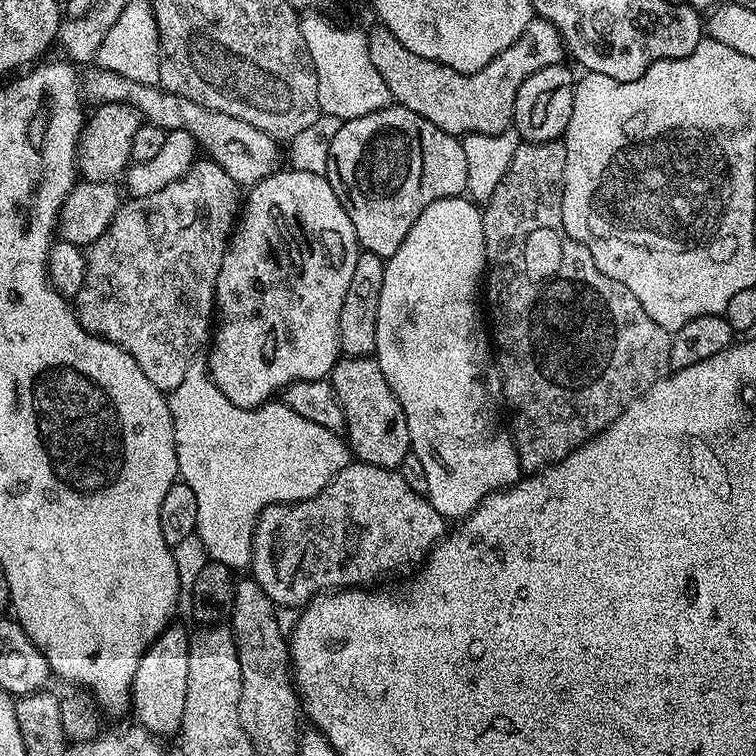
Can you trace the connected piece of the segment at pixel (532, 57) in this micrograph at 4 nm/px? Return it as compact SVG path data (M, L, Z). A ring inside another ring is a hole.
M533 18L530 26L522 30L522 38L518 38L518 42L502 50L498 58L477 72L450 70L450 66L442 62L422 58L406 50L406 46L402 46L402 42L398 42L398 38L394 38L394 34L383 26L371 29L368 56L378 74L382 74L382 82L386 82L392 100L399 107L414 110L414 114L434 122L438 130L446 130L446 134L460 138L470 132L497 136L509 131L513 127L516 91L522 82L526 82L530 74L546 70L546 66L561 63L565 59L566 49L557 28L550 22Z

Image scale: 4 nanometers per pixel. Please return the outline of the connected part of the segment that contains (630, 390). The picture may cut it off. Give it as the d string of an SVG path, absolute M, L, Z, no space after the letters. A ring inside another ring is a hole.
M563 139L542 142L541 144L529 144L527 142L517 143L516 149L514 150L514 158L510 162L506 174L498 182L494 194L486 201L482 208L482 215L484 217L484 258L486 261L486 312L490 317L490 339L494 345L496 363L500 369L500 375L504 382L504 399L511 407L513 404L513 406L517 408L516 421L511 421L510 431L516 442L516 453L520 456L521 469L528 474L535 474L543 469L549 468L551 464L559 464L561 460L565 460L575 448L580 448L587 440L597 436L606 426L613 424L614 421L634 403L634 401L642 394L646 394L646 390L650 390L650 386L657 384L658 381L664 376L667 376L670 371L670 342L672 341L670 333L662 326L658 326L658 322L654 322L654 318L650 318L650 314L646 314L646 310L642 310L642 302L638 302L638 298L634 298L634 294L630 294L630 290L626 290L626 286L622 286L622 282L618 282L614 278L606 278L606 274L602 274L602 270L598 270L598 266L594 262L590 250L586 250L584 244L581 244L580 241L575 240L574 238L570 238L566 234L564 223L562 222L562 214L560 213L560 203L564 197L564 175L566 174L567 153L568 145Z

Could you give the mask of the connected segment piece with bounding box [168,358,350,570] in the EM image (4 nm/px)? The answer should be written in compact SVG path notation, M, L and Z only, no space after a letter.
M197 358L192 361L186 370L186 378L182 378L182 383L168 396L168 409L172 415L172 425L174 426L174 442L176 443L176 457L180 467L179 479L190 490L194 490L194 499L198 501L198 522L196 523L195 535L200 536L200 544L208 551L207 559L214 563L222 563L233 570L239 568L247 569L252 562L252 536L256 532L256 520L262 514L264 508L269 508L271 504L293 504L306 498L314 498L314 494L322 491L327 484L332 481L337 474L350 462L350 449L343 435L326 430L326 426L318 426L318 422L310 422L310 418L302 418L302 414L294 414L283 402L269 402L260 405L258 408L243 408L234 406L222 390L208 375L208 366L203 359Z

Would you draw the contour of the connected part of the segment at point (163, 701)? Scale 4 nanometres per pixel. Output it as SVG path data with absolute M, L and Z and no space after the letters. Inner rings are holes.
M169 626L142 654L138 670L134 670L130 712L135 723L140 724L151 736L175 737L180 730L182 710L186 704L186 678L190 672L188 658L189 629Z

